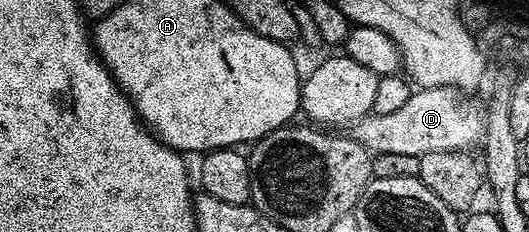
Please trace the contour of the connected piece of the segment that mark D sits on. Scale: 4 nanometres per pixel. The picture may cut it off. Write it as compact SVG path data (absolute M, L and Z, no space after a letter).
M420 88L399 110L390 114L371 114L351 125L350 135L372 154L410 154L425 156L438 150L468 152L484 139L485 113L464 104L454 88Z

